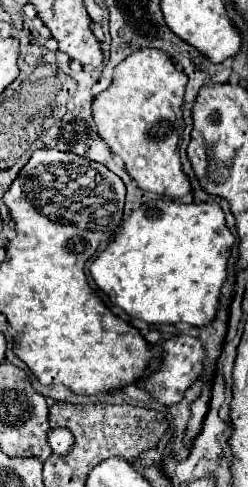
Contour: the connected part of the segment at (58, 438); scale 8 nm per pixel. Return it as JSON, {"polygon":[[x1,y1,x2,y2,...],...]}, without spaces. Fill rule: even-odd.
{"polygon":[[54,428,54,430,50,430,48,432,48,440,50,440,50,446,52,446,52,450,56,454,66,454,72,448,72,444,74,444,72,434,66,428]]}

